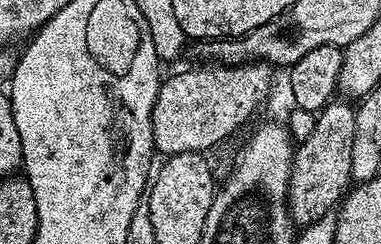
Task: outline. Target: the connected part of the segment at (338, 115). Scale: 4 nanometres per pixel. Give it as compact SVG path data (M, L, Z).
M333 100L316 115L314 132L304 142L295 147L292 155L292 175L288 185L288 214L297 227L305 228L320 218L329 217L337 209L338 203L347 195L351 176L351 149L353 147L354 120L357 107L348 100Z

